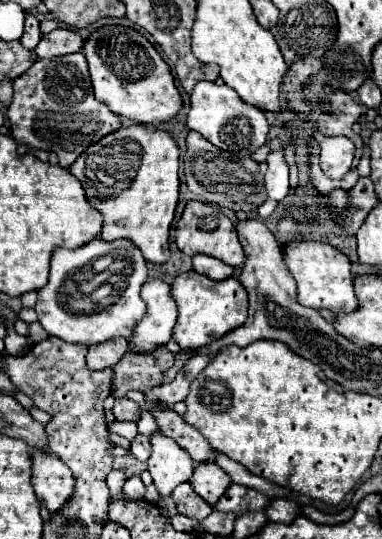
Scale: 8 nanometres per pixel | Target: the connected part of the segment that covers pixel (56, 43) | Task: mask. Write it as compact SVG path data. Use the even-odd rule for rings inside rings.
M56 28L48 34L44 34L38 42L38 46L34 48L36 58L54 58L54 56L64 56L70 52L78 52L82 48L82 38L78 32L70 30L70 28Z

